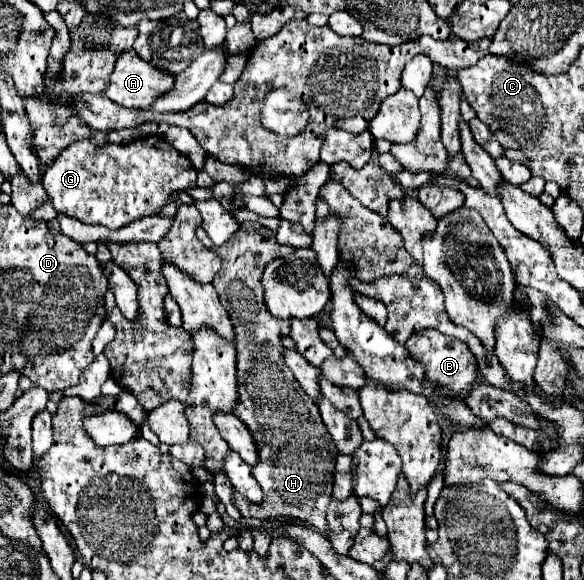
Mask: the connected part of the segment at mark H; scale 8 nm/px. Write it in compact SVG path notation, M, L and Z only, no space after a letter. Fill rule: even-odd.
M257 222L241 224L239 230L221 246L215 246L203 228L197 228L197 238L223 258L221 270L213 278L213 286L235 324L239 380L239 404L235 408L235 416L247 424L259 446L259 464L253 468L253 476L265 492L263 502L253 504L237 492L233 492L233 502L245 518L257 516L259 520L267 520L291 516L319 532L325 532L325 512L331 500L333 470L339 452L321 422L317 404L303 392L293 378L293 372L283 362L279 336L289 334L289 320L269 316L259 282L265 262L289 254L289 248L279 246L275 232Z

